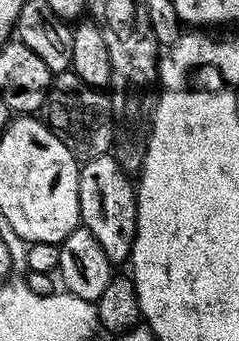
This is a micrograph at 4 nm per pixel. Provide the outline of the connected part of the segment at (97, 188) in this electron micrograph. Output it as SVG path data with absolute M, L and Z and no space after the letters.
M113 154L101 155L100 157L92 157L85 160L81 164L78 172L78 196L80 197L80 223L81 226L88 229L88 233L92 233L92 237L96 237L96 241L100 241L100 249L104 249L104 253L110 258L111 264L125 264L130 257L130 250L134 248L134 234L136 233L136 225L138 224L138 196L136 194L135 184L132 182L131 176L125 169L118 164L117 158Z

